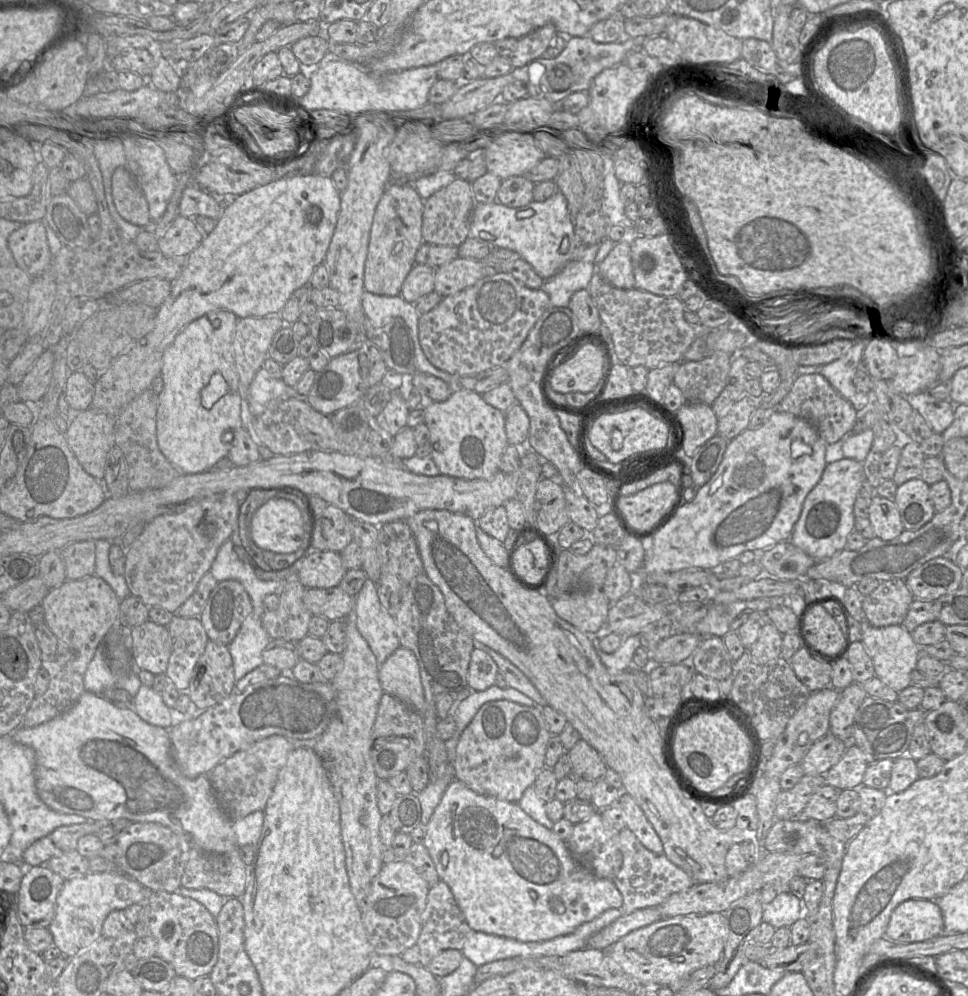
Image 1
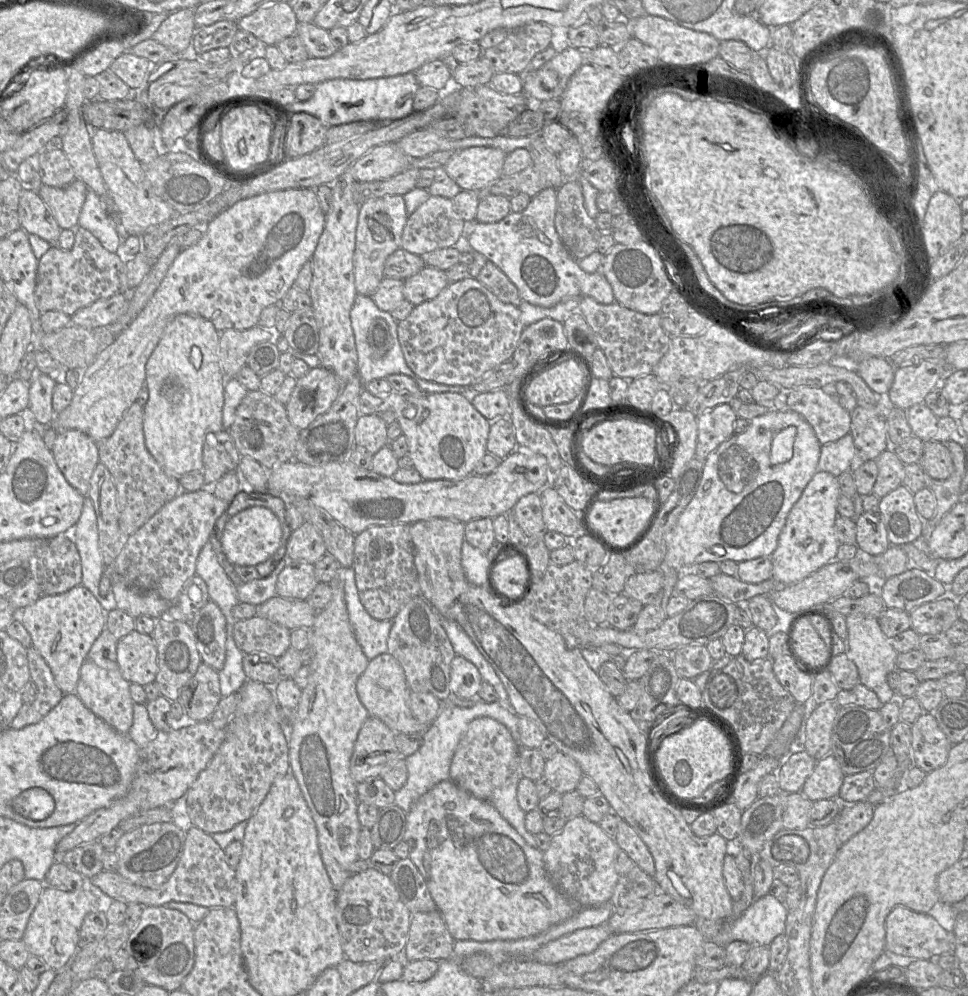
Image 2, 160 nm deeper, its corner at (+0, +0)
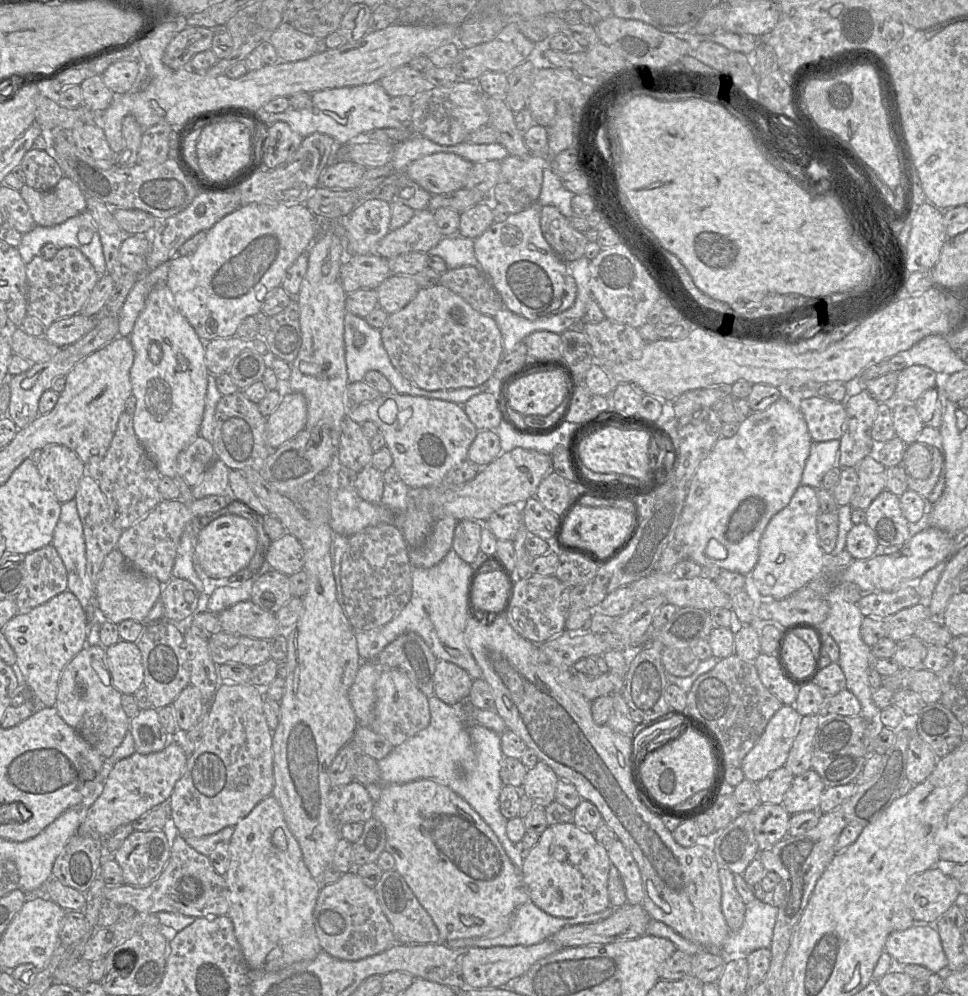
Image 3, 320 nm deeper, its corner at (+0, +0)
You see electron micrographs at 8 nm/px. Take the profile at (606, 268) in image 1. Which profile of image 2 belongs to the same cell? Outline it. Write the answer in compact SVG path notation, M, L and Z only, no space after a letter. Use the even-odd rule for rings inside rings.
M546 188L521 212L510 212L494 223L467 224L461 240L495 264L517 287L522 300L549 308L575 297L591 297L601 304L615 302L612 287L601 272L587 273L562 244L555 228L557 189Z

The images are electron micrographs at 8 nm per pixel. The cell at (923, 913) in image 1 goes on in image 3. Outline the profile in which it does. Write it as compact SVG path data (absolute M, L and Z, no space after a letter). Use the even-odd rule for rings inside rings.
M929 925L890 933L885 951L900 963L923 966L942 978L950 974L939 933Z

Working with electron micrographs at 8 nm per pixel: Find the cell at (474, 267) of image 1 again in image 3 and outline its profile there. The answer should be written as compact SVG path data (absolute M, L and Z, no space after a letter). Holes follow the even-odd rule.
M391 275L375 288L379 306L389 315L404 308L418 293L420 287L412 276Z

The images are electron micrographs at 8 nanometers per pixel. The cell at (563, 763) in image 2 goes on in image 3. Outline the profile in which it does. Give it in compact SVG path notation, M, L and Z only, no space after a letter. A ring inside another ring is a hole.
M544 762L528 768L521 787L522 794L531 798L534 806L547 806L555 799L556 785L559 781L555 772Z

